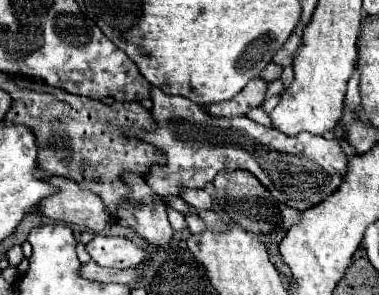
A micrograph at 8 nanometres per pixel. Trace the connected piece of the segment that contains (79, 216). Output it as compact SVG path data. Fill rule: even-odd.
M50 176L46 180L52 182L60 192L40 204L44 216L64 224L86 226L94 232L102 232L118 222L116 214L108 212L104 202L90 190L82 190L78 182L60 176Z

